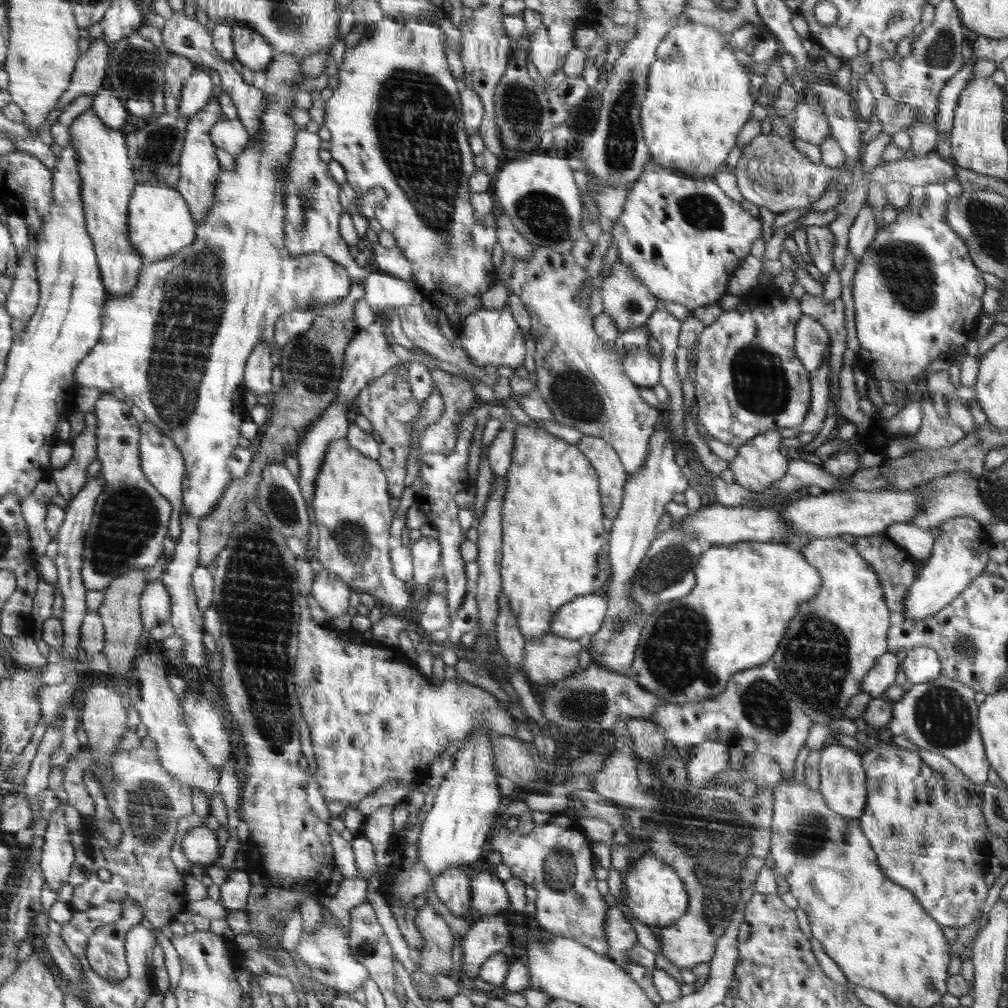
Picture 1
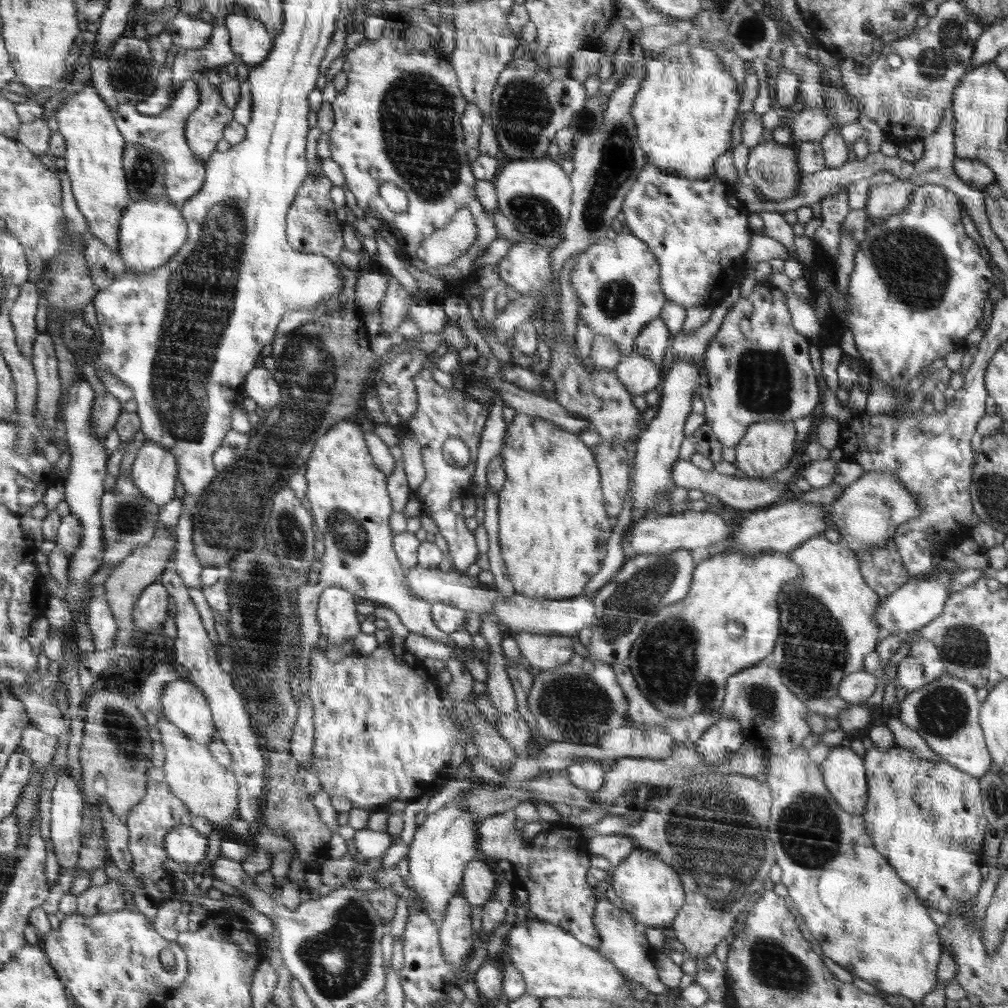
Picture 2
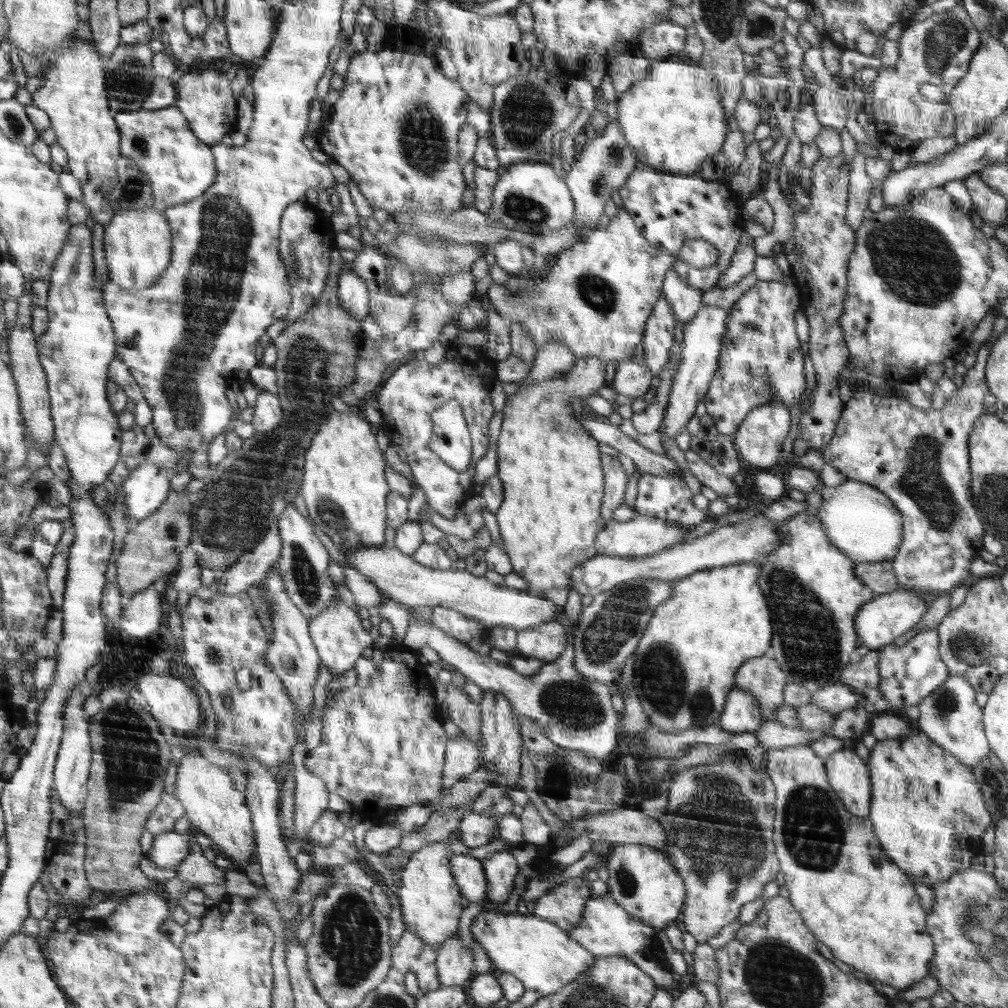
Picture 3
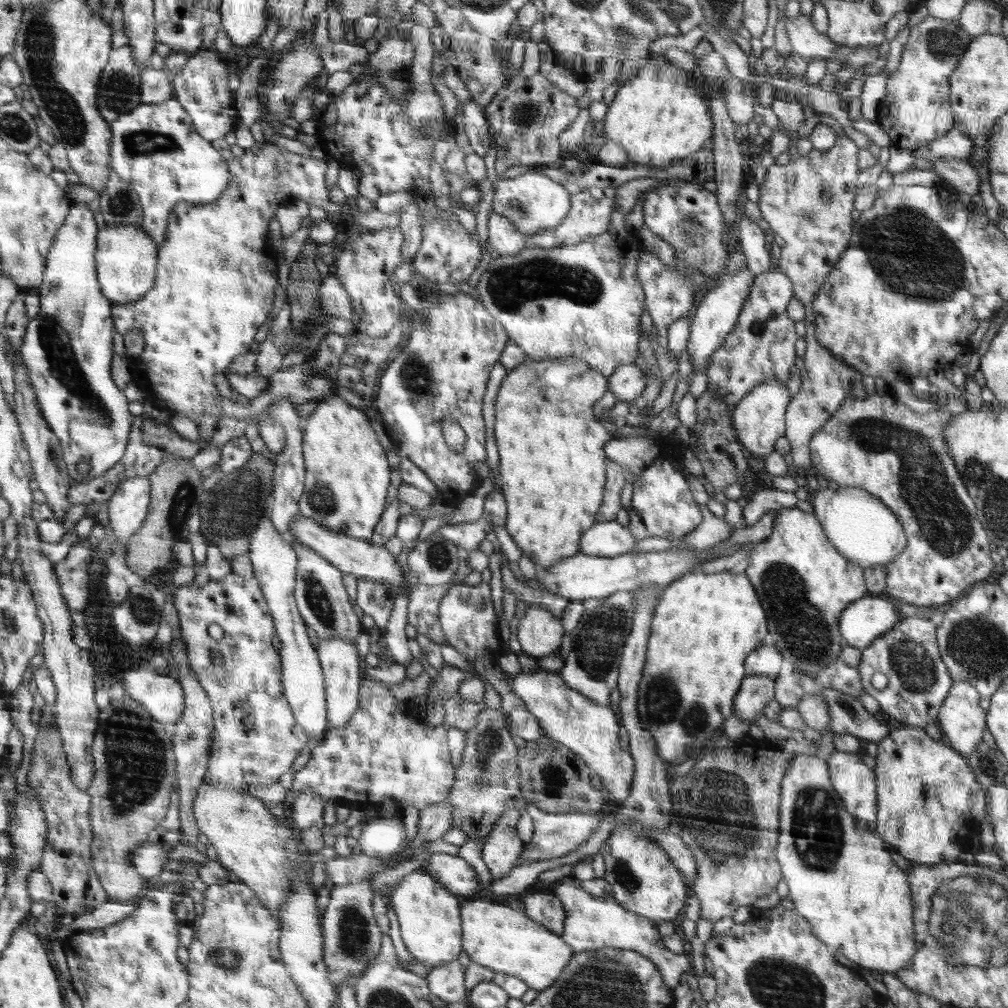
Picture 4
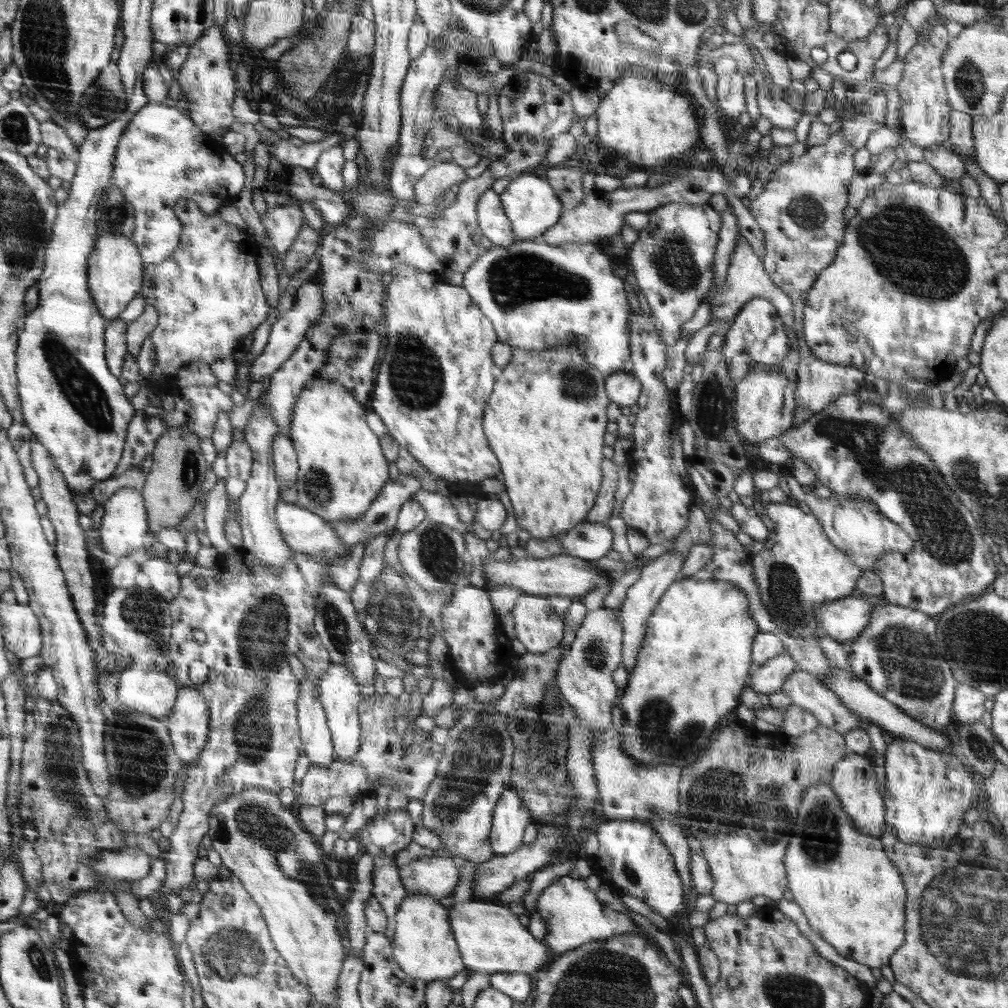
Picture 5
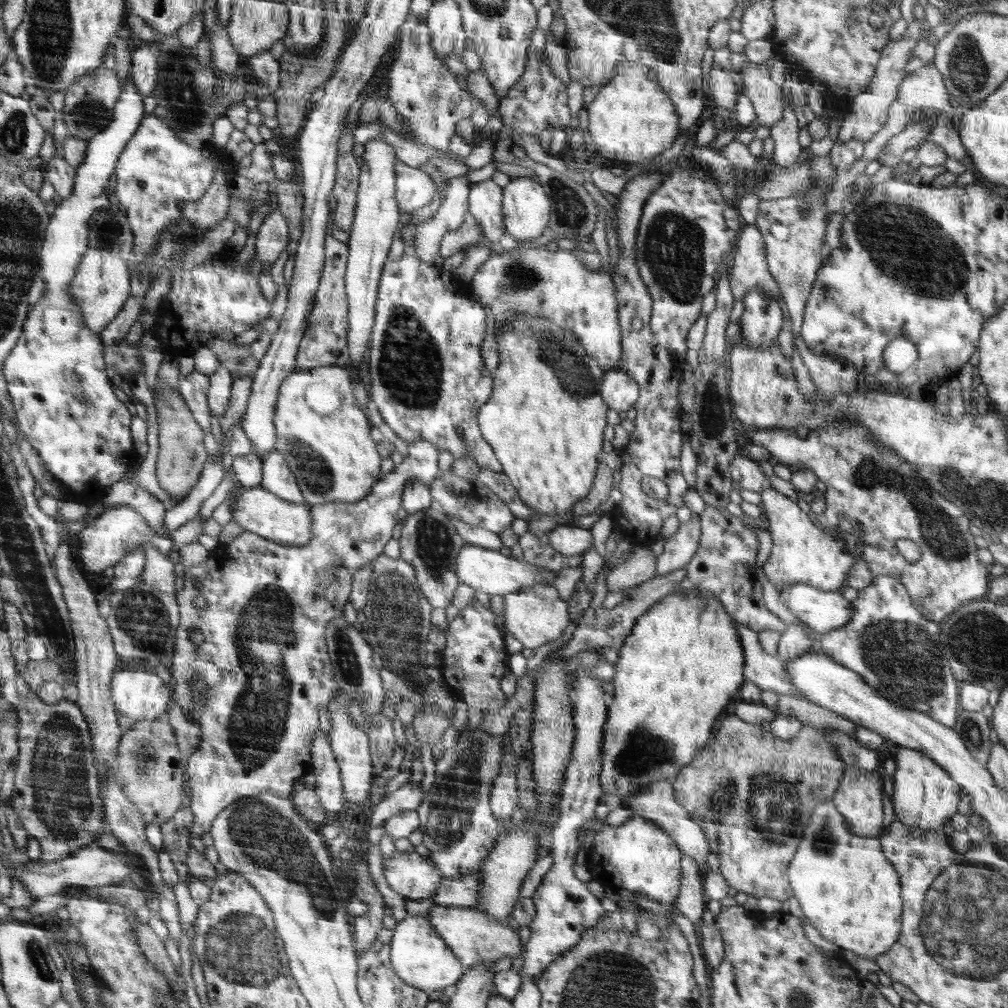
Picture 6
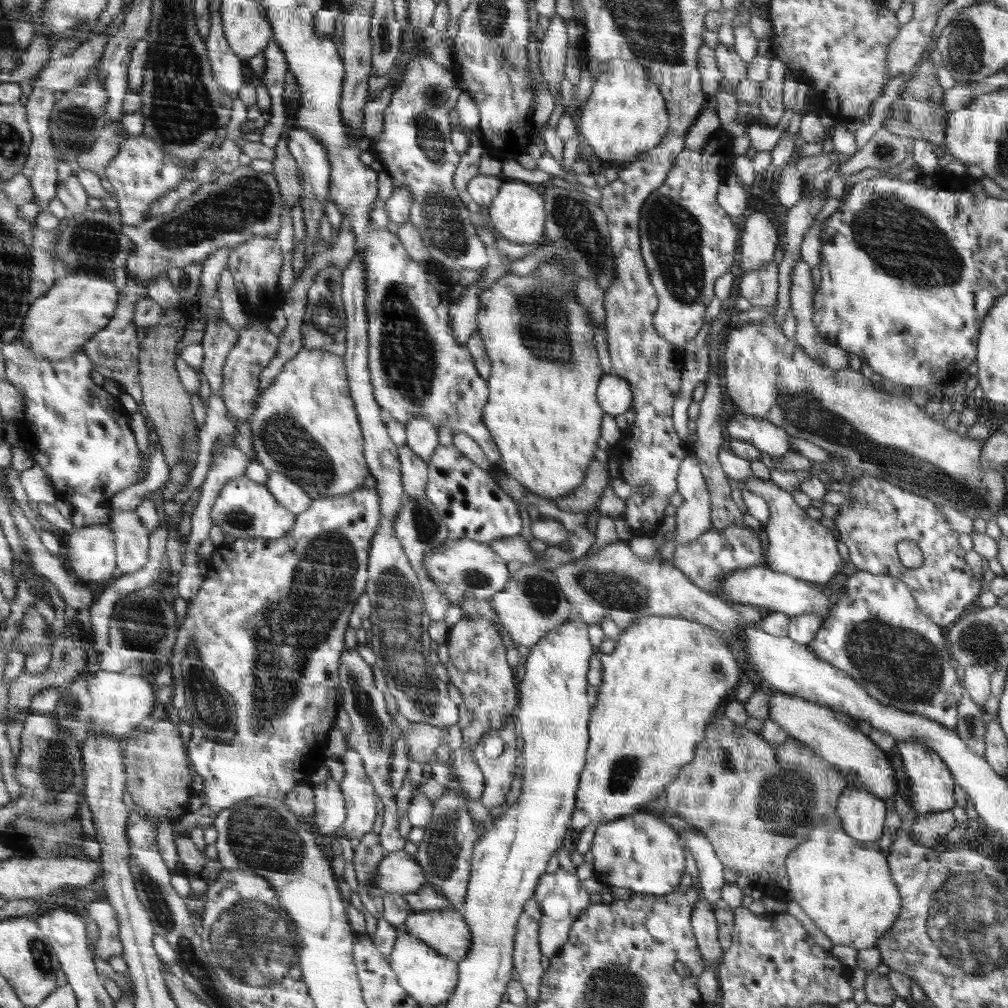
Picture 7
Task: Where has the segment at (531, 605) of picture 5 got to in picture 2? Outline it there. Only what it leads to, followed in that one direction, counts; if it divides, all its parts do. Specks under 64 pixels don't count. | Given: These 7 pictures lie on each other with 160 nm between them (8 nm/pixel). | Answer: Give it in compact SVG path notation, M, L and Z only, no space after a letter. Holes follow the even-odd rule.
M521 632L514 637L520 648L522 662L534 672L560 667L568 663L575 654L571 637L562 633L546 636Z

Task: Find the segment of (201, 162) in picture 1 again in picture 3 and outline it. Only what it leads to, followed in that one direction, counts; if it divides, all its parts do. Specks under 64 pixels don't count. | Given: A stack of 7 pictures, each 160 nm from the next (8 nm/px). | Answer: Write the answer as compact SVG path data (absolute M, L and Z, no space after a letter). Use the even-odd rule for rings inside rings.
M183 68L175 78L177 100L174 104L187 118L194 136L207 145L213 145L236 129L236 99L231 81L220 70Z

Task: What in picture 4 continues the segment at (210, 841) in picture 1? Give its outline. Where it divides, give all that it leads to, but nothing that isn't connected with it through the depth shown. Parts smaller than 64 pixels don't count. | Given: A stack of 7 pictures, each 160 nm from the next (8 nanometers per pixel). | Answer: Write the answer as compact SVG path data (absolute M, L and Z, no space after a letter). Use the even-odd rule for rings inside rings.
M166 842L144 843L133 850L130 862L142 878L160 875L165 864L171 862Z

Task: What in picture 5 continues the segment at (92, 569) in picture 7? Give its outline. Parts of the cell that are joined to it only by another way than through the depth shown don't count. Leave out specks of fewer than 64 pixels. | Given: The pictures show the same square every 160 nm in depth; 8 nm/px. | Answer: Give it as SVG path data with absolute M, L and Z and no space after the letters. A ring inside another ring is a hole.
M121 488L103 503L103 507L102 526L94 532L94 537L107 554L119 559L130 556L139 549L146 549L157 541L156 535L150 531L148 509L145 507L145 500L140 490Z

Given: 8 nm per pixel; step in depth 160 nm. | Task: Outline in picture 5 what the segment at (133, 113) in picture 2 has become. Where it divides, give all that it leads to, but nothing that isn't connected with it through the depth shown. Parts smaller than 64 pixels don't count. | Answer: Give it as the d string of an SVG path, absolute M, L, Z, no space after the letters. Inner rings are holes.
M174 80L169 88L168 102L149 102L136 112L120 138L115 156L114 182L134 209L135 229L131 239L140 249L145 265L164 262L179 246L183 226L174 211L178 200L193 200L204 214L210 215L217 213L221 206L234 203L244 184L244 173L240 164L226 151L226 146L212 139L210 134L202 132L192 122L190 115L181 111L177 102L182 96L179 83Z

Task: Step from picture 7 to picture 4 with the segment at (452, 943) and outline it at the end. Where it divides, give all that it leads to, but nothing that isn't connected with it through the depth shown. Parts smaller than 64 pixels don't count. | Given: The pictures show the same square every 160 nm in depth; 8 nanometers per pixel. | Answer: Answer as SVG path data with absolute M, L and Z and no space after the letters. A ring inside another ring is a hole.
M467 899L462 904L462 929L464 930L465 950L472 963L484 966L494 973L516 976L524 981L529 988L538 991L544 990L556 982L575 955L573 948L566 944L560 936L550 932L544 925L530 920L523 911L510 908L505 901L502 904L502 902Z

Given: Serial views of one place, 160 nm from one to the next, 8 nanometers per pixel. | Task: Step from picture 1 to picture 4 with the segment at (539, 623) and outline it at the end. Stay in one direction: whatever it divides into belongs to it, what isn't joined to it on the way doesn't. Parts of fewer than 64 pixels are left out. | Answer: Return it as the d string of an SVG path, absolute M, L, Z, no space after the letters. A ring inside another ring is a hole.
M527 357L522 364L507 371L507 375L500 385L495 404L494 437L499 454L499 484L502 485L500 488L502 488L505 503L509 504L509 518L505 520L504 525L508 534L512 536L512 540L520 547L522 555L524 554L532 560L539 569L548 569L568 557L578 555L581 551L581 538L599 519L603 503L602 490L604 490L604 482L608 482L608 474L604 474L604 462L607 462L604 458L604 445L614 438L600 426L600 423L596 424L596 420L592 416L592 404L596 404L604 396L604 392L606 392L604 375L594 370L585 360L574 357L546 360L534 360Z

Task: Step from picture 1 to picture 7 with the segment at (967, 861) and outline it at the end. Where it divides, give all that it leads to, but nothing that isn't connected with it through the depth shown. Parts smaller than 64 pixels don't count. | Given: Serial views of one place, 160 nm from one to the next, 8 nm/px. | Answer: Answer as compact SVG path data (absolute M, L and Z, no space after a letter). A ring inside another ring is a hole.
M905 740L896 745L904 764L905 799L910 806L910 812L902 822L910 825L916 818L951 810L955 806L953 773L940 755L929 748L924 740Z

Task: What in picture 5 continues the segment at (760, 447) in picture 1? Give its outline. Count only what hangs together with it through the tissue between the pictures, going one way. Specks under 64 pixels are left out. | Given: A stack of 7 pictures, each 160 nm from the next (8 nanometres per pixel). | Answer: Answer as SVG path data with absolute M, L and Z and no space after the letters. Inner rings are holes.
M754 364L749 374L734 384L736 431L756 447L766 440L779 438L784 430L790 430L797 406L794 404L795 394L792 394L795 392L795 386L790 384L790 380L780 370L768 370L768 367L780 365Z

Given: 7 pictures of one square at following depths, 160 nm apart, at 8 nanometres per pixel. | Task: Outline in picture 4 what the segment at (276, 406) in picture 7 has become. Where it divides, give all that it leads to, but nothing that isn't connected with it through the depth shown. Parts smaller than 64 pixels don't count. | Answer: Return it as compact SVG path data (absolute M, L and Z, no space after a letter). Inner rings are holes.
M328 396L323 397L312 416L304 421L302 448L305 480L299 501L299 514L333 529L334 532L345 533L346 536L365 541L372 538L372 530L376 530L380 516L385 512L384 502L390 486L390 466L386 460L386 452L380 446L367 415L356 410L340 396Z

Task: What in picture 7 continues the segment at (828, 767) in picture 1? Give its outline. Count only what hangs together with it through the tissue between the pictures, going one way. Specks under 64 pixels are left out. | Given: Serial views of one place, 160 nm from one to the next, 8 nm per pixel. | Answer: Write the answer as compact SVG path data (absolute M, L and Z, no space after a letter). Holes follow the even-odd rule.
M848 784L838 801L837 815L852 838L862 842L876 842L882 836L887 806L882 798L862 787Z

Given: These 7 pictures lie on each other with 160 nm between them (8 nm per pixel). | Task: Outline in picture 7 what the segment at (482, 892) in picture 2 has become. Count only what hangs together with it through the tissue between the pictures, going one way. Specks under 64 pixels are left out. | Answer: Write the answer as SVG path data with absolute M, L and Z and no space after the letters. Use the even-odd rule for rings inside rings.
M403 849L387 853L375 870L375 881L384 894L404 895L421 891L428 879L414 856Z

